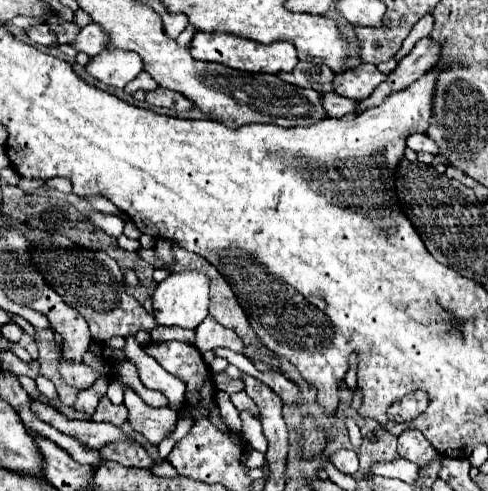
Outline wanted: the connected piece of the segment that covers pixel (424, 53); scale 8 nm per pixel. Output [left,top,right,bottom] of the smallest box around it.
[359,36,441,110]

